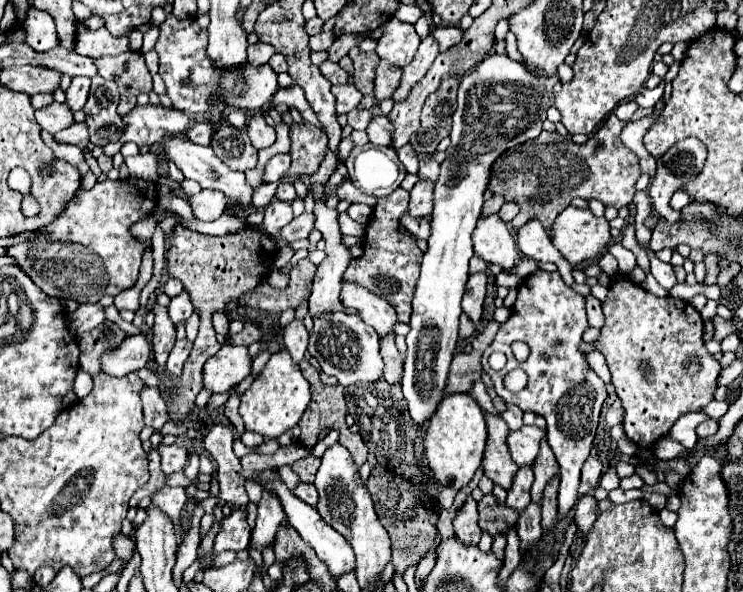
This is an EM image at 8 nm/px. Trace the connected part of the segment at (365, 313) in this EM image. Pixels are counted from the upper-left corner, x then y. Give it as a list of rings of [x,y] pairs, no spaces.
[[[343,281],[341,301],[345,307],[357,309],[361,313],[361,319],[367,325],[375,327],[379,337],[385,337],[385,333],[391,333],[395,329],[395,325],[399,323],[395,309],[385,299],[373,295],[371,291],[367,291],[365,287],[359,287],[355,283]]]

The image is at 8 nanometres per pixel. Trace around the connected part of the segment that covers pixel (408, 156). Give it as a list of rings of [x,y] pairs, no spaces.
[[[409,143],[403,145],[403,147],[397,151],[397,155],[399,155],[399,161],[405,165],[405,171],[407,171],[407,173],[417,173],[417,169],[419,169],[417,151],[415,151]]]

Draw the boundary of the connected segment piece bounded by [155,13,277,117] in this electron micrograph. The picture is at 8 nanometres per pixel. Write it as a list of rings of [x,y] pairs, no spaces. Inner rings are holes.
[[[173,13],[159,27],[159,41],[155,51],[159,53],[159,73],[167,85],[167,95],[173,103],[179,103],[179,109],[189,117],[205,115],[209,109],[209,97],[213,93],[221,93],[221,101],[227,103],[229,109],[239,111],[259,111],[265,103],[271,101],[277,91],[277,73],[269,69],[269,57],[275,53],[271,45],[257,41],[247,47],[247,61],[241,69],[229,69],[229,73],[217,73],[213,69],[213,61],[207,55],[207,31],[197,25],[195,19],[177,19]],[[267,63],[267,65],[263,65]],[[259,65],[259,67],[255,67]]]

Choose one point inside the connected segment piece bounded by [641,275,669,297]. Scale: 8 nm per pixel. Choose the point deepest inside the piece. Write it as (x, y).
(649, 284)

